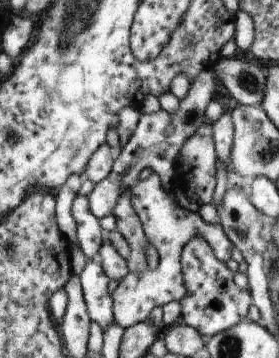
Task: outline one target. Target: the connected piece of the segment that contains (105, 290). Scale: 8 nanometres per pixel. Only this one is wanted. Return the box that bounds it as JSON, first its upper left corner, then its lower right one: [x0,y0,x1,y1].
[82,260,116,332]

